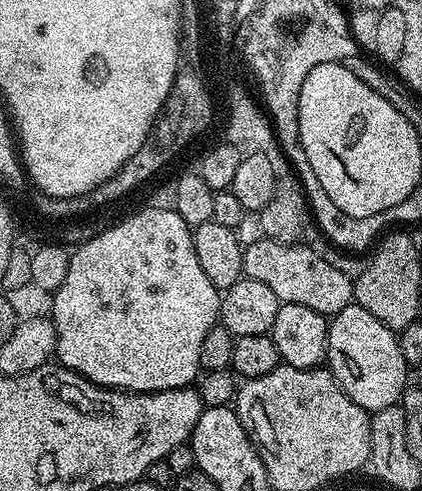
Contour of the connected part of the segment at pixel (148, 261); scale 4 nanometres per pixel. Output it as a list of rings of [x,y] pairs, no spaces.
[[[147,207],[128,219],[112,225],[108,231],[87,239],[79,248],[70,252],[68,272],[65,281],[53,292],[54,299],[49,317],[55,322],[57,345],[54,358],[58,366],[68,367],[91,383],[102,387],[110,387],[112,391],[164,391],[165,389],[181,389],[190,387],[201,374],[201,341],[205,341],[205,333],[213,329],[220,322],[219,308],[221,306],[221,292],[215,288],[213,281],[205,277],[205,269],[201,269],[201,261],[197,261],[195,252],[195,237],[192,228],[179,216],[174,209],[165,207]]]

